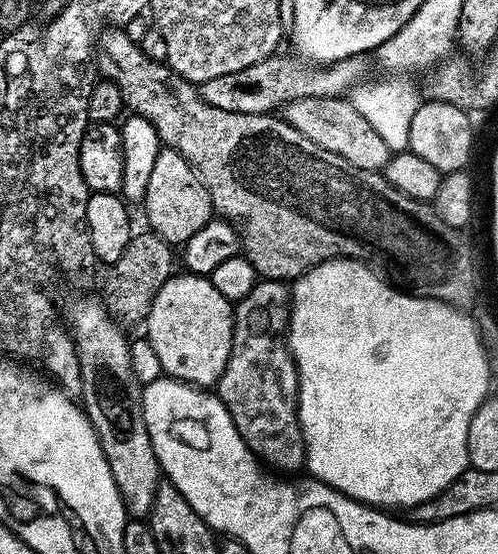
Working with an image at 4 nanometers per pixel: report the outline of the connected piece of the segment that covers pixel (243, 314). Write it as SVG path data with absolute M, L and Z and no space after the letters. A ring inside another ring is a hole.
M258 280L251 295L236 302L233 310L233 342L227 367L218 379L215 392L227 407L239 435L247 447L266 466L274 470L286 469L286 474L293 475L297 468L306 464L305 436L301 434L301 424L297 418L297 365L289 354L287 344L287 326L291 308L291 293L284 281Z

